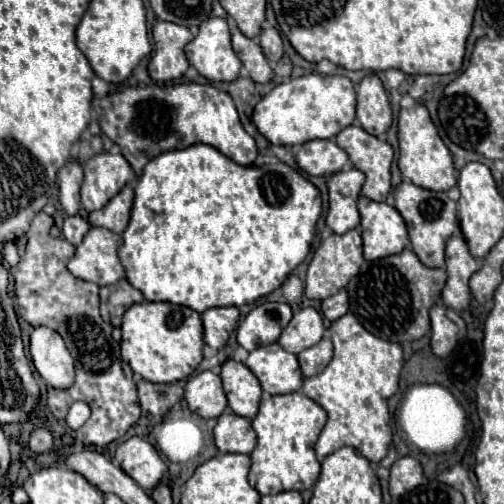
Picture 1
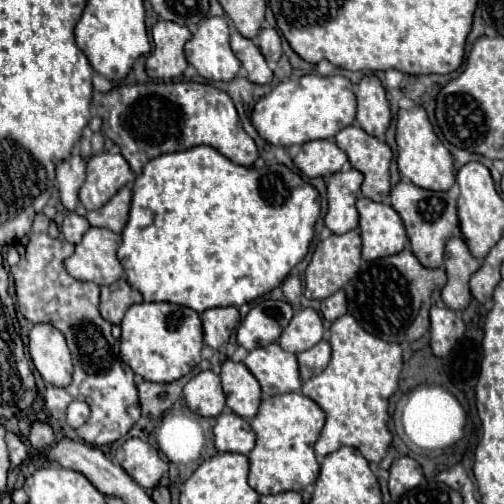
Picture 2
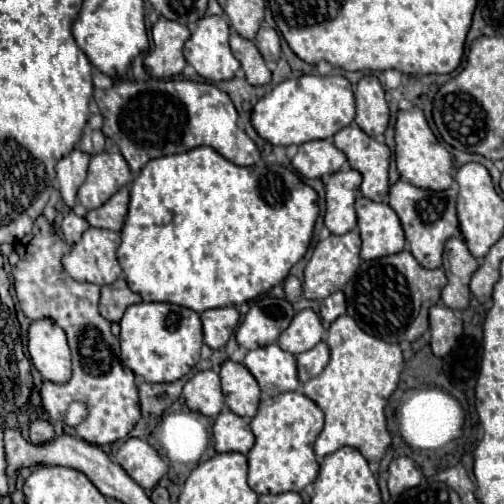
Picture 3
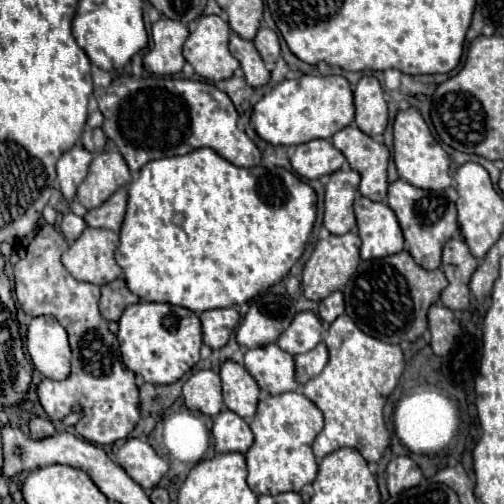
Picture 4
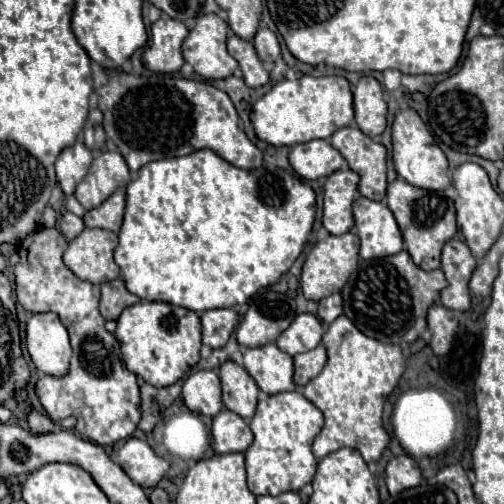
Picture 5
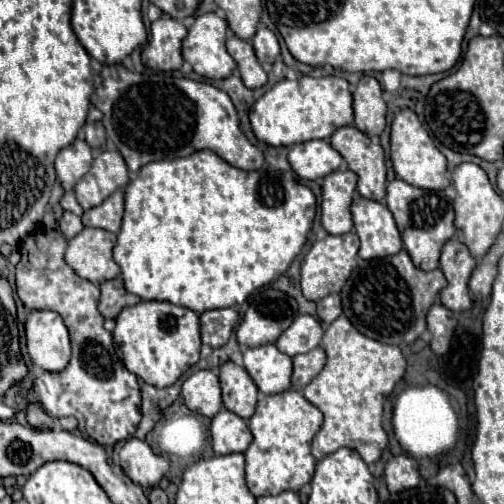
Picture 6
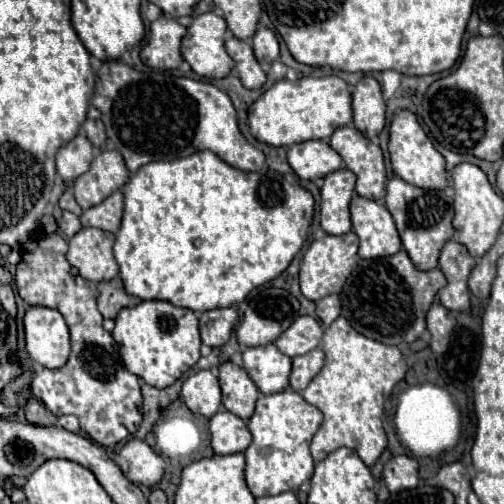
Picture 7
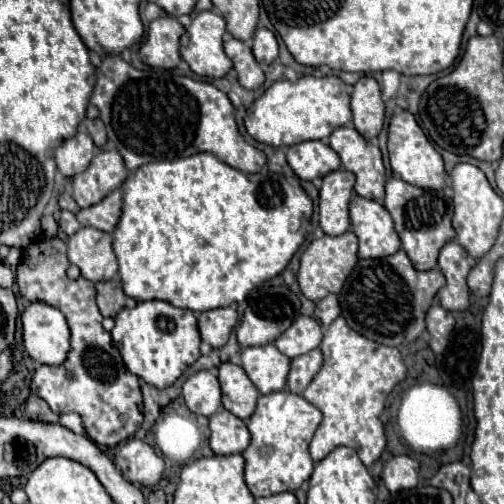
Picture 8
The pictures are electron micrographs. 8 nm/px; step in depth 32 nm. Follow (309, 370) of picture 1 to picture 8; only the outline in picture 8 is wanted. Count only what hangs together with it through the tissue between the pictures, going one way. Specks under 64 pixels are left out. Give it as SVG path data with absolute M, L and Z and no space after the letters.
M318 348L304 356L292 358L292 368L288 374L288 388L294 394L302 394L320 368L322 368L322 352Z

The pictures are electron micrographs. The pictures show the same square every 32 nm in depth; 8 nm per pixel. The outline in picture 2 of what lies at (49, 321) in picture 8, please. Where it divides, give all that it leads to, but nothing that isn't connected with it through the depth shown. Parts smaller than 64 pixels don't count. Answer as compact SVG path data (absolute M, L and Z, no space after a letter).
M36 324L30 332L28 350L34 368L46 384L68 386L72 382L72 358L64 336L50 324Z

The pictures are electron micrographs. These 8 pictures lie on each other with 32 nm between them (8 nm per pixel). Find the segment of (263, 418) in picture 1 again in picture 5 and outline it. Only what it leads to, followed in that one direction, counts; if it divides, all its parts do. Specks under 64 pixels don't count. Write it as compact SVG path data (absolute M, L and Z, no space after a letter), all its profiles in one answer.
M282 392L282 394L262 394L258 400L258 410L250 420L250 430L254 432L254 442L246 450L246 472L248 488L252 494L278 496L282 492L298 492L304 484L312 482L316 474L316 458L312 454L312 442L322 430L322 412L304 398L302 392Z

